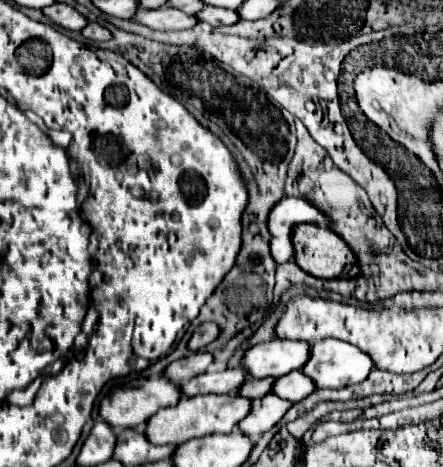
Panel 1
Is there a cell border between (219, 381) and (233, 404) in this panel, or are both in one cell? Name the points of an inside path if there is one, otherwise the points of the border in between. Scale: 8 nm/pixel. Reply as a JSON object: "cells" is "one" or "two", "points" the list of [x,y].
{"cells":"two","points":[[183,395],[187,395],[187,397],[192,397],[202,395],[203,393],[215,395],[238,393]]}

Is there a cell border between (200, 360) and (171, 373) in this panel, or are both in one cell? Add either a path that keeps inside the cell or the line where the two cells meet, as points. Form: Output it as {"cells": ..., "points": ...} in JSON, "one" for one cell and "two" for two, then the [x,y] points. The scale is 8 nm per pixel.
{"cells":"one","points":[[185,371]]}

